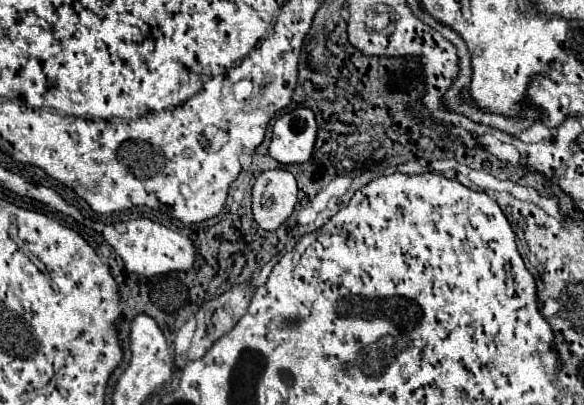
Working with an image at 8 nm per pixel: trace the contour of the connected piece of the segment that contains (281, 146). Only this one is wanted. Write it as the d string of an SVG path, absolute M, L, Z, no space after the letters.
M295 108L273 124L269 154L281 164L307 162L317 138L317 120L311 108Z

